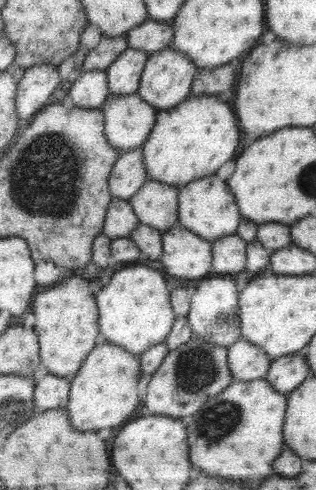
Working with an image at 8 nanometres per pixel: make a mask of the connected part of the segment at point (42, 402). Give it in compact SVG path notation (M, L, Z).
M48 373L44 379L35 384L34 407L35 411L65 408L69 399L71 381Z

